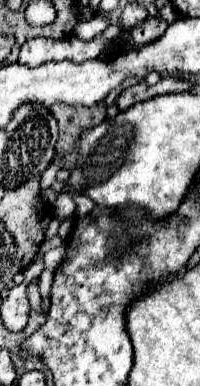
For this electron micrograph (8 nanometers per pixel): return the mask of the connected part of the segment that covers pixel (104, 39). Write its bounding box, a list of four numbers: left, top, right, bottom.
[19,24,123,66]

